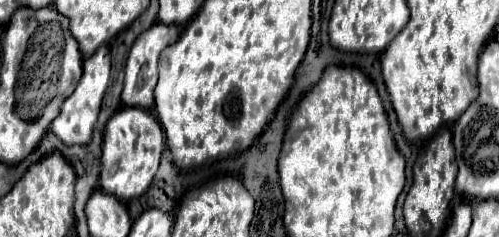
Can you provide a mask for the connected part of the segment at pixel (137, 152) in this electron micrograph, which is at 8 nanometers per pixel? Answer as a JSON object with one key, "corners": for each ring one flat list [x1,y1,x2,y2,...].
{"corners":[[121,108,111,116,105,128,103,156,101,156,101,178,99,188,105,194,119,198,121,202,131,200,147,192,163,154,163,130,149,110,143,108]]}

